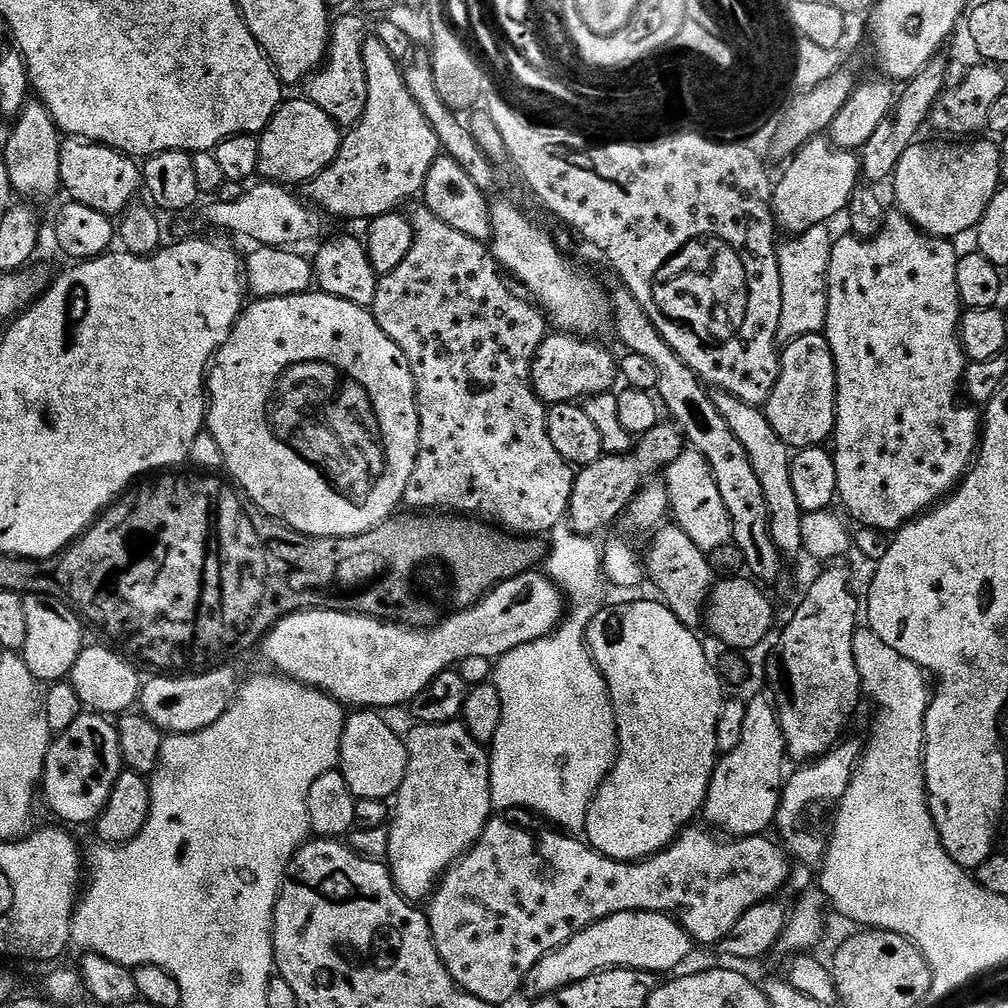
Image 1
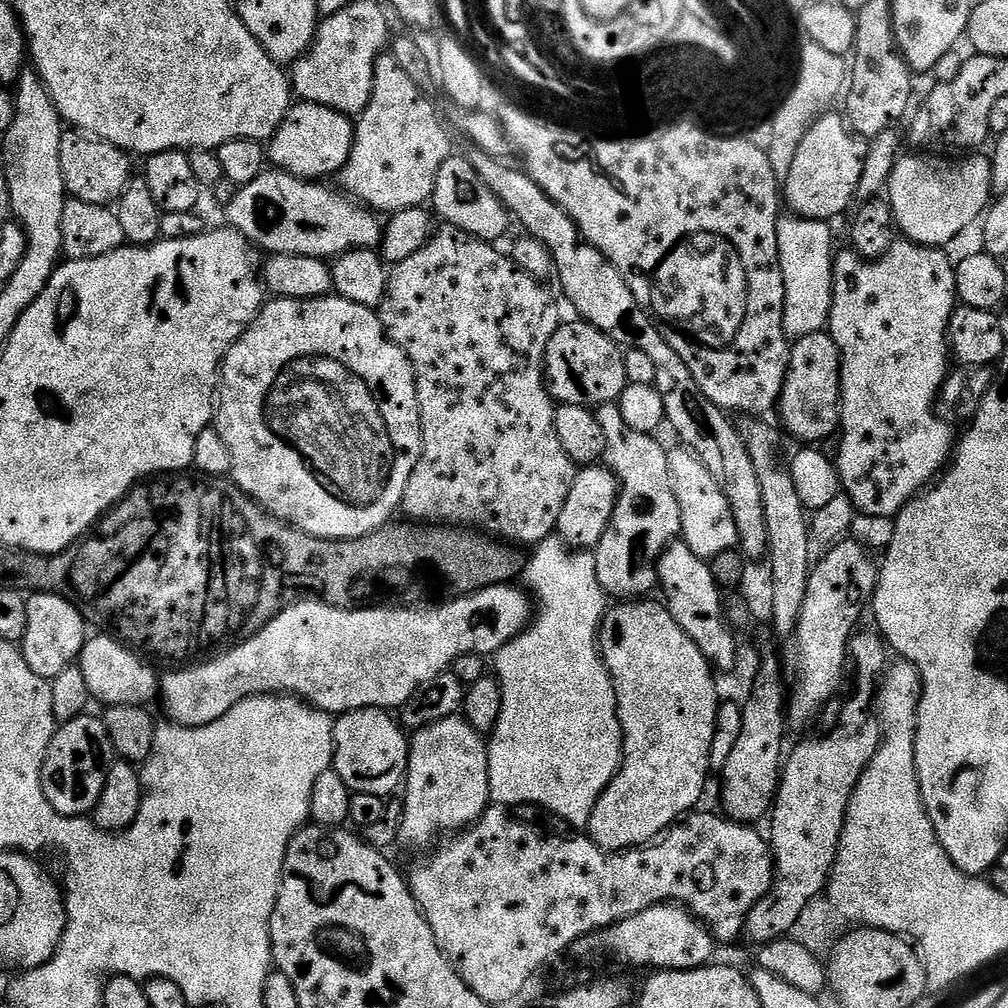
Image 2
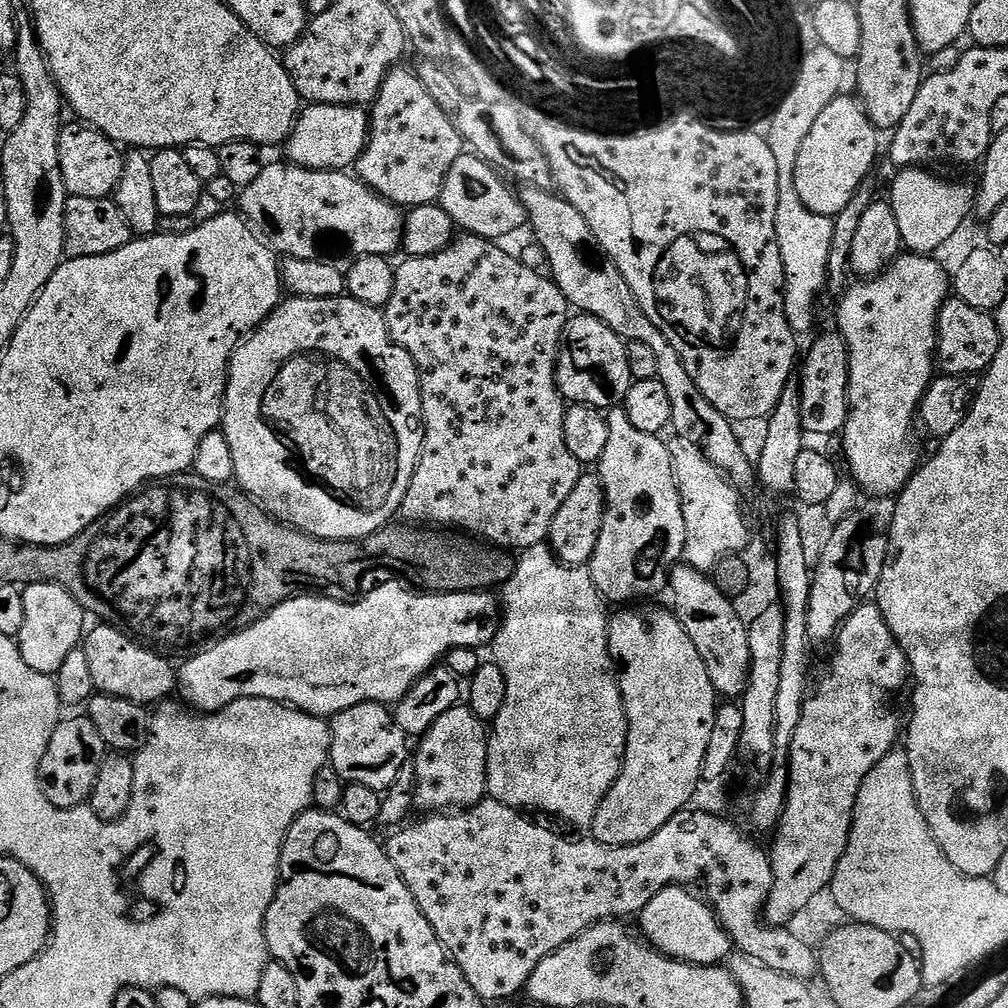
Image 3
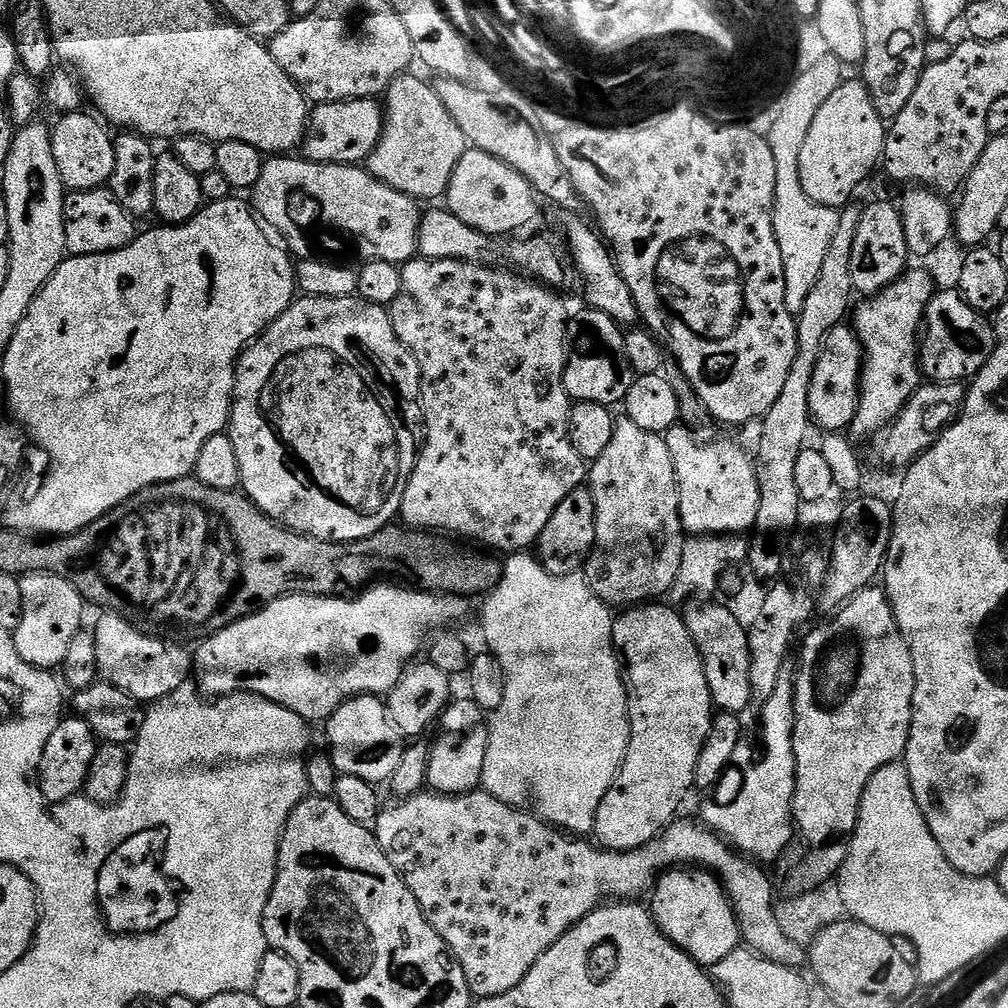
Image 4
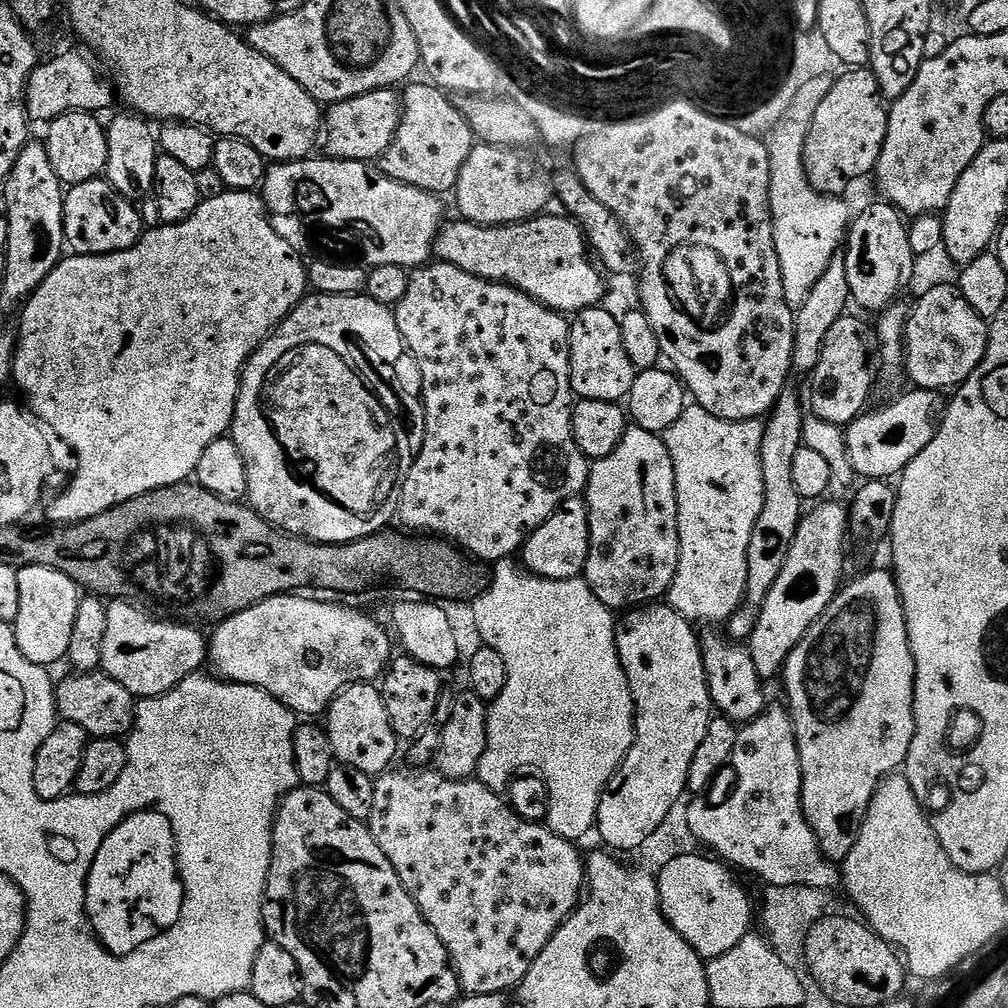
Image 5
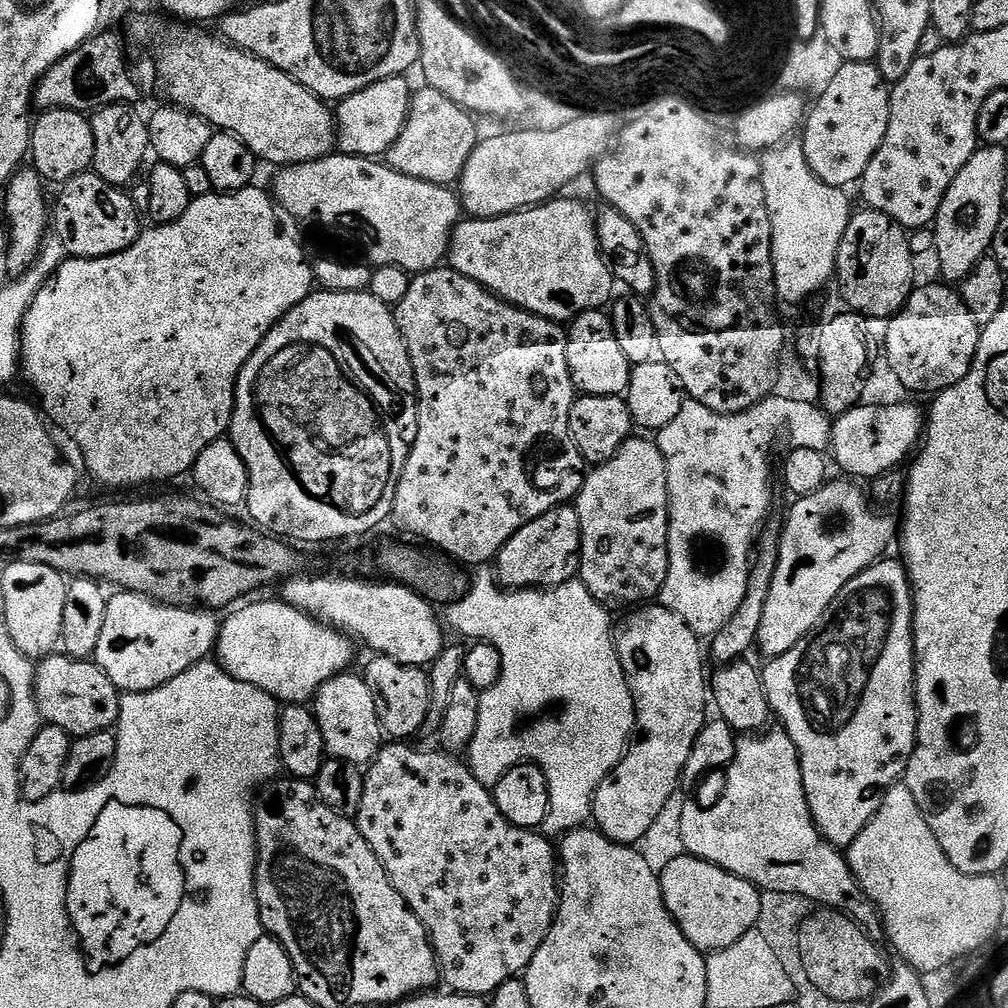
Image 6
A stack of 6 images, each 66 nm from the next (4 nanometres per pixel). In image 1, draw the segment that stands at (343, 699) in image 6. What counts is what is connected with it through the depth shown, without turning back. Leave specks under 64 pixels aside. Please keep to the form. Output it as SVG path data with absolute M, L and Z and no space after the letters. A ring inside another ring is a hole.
M356 710L345 719L340 743L338 770L346 778L350 790L358 798L388 800L402 786L408 761L408 745L376 710Z

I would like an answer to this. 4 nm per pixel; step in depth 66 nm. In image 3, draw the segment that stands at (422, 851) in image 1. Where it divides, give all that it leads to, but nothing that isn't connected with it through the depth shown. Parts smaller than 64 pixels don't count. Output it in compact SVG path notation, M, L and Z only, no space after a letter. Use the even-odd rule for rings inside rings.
M457 706L446 710L430 730L419 737L414 748L414 763L416 766L415 807L421 808L424 814L440 814L445 810L463 810L473 808L485 799L488 791L488 737L489 729L485 721L472 713L467 706Z

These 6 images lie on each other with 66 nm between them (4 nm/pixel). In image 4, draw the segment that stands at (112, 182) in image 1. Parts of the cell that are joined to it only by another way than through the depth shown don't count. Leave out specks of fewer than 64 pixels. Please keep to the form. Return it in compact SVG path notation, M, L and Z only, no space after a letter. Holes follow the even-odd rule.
M81 110L61 115L57 119L60 121L51 125L54 162L58 162L58 174L68 192L105 187L114 174L113 137L108 137L109 129L95 115L87 116L86 113Z

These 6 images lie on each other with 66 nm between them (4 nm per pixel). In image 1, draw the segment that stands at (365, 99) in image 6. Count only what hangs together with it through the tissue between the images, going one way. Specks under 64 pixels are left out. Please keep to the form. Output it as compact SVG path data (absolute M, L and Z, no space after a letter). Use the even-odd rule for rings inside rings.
M307 98L299 99L285 99L274 118L270 118L270 122L258 136L258 173L265 181L273 184L307 185L308 181L322 174L322 170L326 170L330 162L334 162L340 149L340 125L314 102Z

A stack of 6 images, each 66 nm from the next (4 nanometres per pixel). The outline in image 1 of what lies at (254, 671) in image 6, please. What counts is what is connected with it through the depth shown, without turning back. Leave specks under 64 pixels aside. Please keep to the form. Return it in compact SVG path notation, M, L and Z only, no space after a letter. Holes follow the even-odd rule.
M540 570L510 578L492 589L487 596L460 612L443 617L441 624L433 628L425 626L405 626L399 622L377 620L375 616L358 616L354 612L330 612L326 608L297 610L276 623L275 628L264 637L262 649L264 656L273 664L277 673L299 684L307 684L320 692L332 696L345 706L355 706L360 710L385 710L407 705L438 674L458 666L466 658L486 658L493 662L505 656L526 642L534 642L543 636L549 636L560 627L566 616L565 594L551 577ZM225 666L216 668L213 672L197 672L195 674L156 674L145 679L140 689L140 699L138 701L139 711L150 722L154 722L165 734L186 734L187 732L197 732L222 718L222 714L232 704L236 696L238 679L236 680L235 667Z

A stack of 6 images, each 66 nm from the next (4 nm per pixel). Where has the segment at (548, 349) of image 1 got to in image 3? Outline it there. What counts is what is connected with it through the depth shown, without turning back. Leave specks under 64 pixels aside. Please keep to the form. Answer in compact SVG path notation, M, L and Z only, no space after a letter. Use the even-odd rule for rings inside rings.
M583 314L569 315L556 353L556 385L568 404L588 404L607 410L623 405L634 383L628 361L628 344L606 322Z

